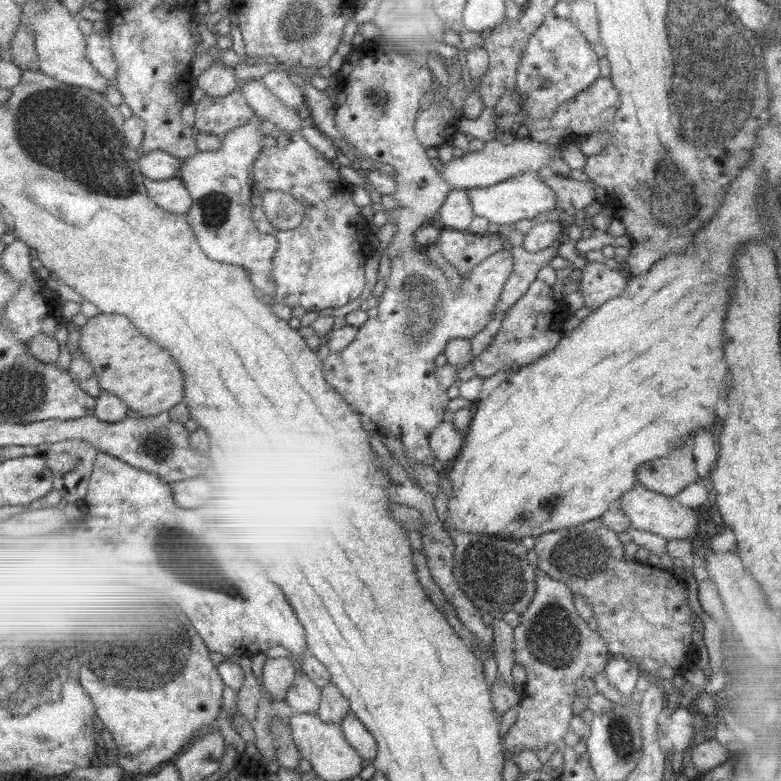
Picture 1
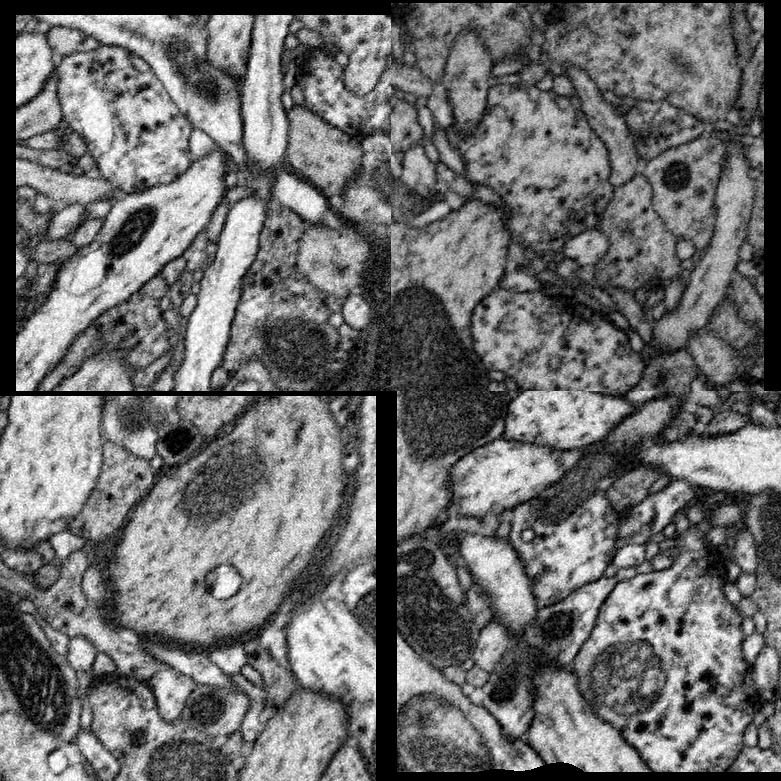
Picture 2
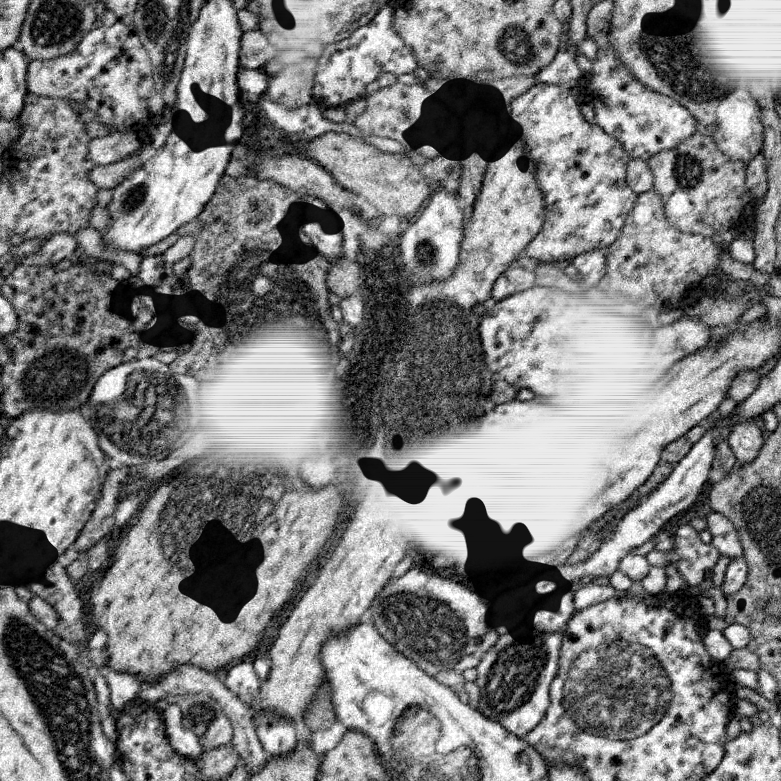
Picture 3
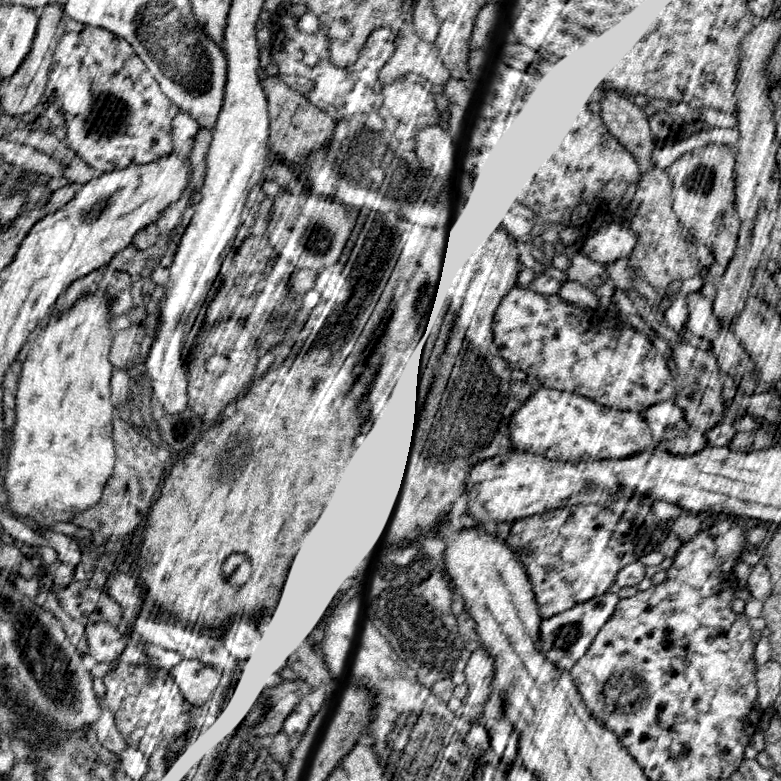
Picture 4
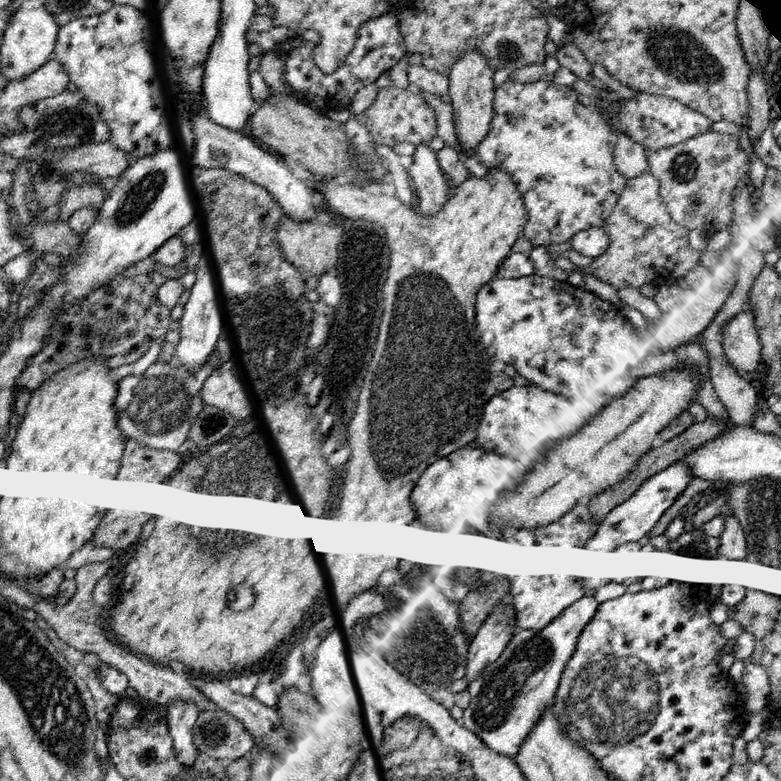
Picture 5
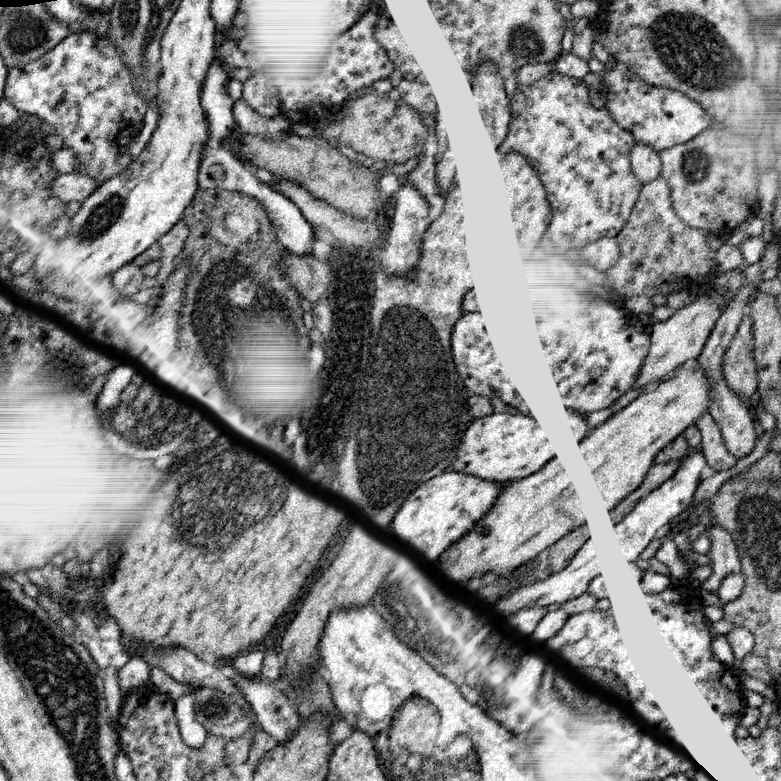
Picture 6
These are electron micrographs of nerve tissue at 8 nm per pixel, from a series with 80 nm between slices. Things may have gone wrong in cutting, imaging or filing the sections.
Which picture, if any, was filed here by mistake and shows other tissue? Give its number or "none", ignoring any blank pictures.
1

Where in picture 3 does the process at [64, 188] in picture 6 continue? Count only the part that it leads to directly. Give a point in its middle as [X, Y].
[106, 177]

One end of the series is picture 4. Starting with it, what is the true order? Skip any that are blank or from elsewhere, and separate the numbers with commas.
4, 2, 5, 6, 3

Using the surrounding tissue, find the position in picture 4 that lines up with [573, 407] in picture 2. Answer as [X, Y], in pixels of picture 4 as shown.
[574, 425]

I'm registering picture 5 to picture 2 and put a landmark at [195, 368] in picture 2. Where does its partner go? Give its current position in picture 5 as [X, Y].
[193, 345]

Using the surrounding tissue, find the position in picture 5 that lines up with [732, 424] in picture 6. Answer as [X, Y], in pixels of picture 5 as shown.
[738, 406]

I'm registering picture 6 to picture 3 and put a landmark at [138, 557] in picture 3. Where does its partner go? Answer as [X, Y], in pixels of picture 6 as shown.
[141, 553]

